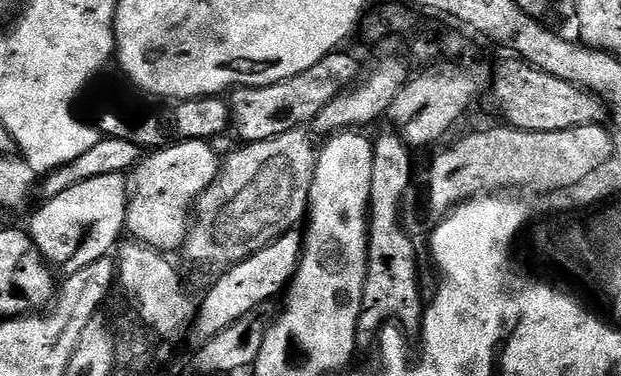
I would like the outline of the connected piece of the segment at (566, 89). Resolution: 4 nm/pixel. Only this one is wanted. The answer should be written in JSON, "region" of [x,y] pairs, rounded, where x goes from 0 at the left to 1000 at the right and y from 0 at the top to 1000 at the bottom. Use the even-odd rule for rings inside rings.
{"region":[[[839,157],[823,160],[808,165],[799,194],[795,184],[795,202],[789,215],[792,258],[820,335],[850,351],[895,351],[911,340],[965,332],[973,322],[974,271],[952,239],[924,218],[894,207]]]}

